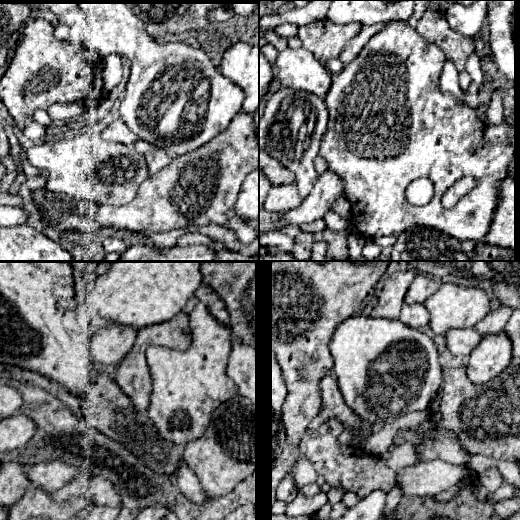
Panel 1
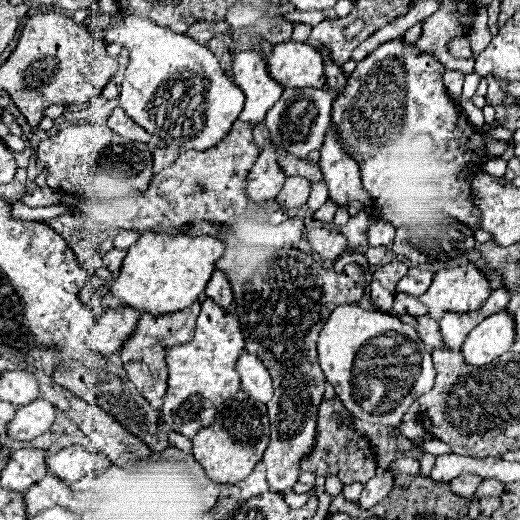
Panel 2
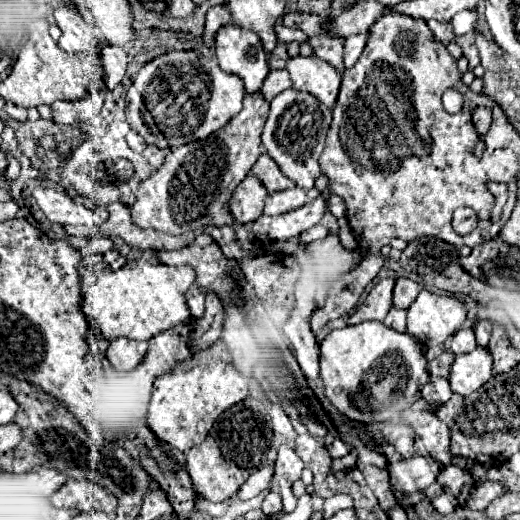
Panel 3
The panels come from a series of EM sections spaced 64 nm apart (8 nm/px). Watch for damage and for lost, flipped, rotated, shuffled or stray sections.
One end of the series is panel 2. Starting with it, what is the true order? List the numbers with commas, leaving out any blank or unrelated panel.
2, 1, 3

